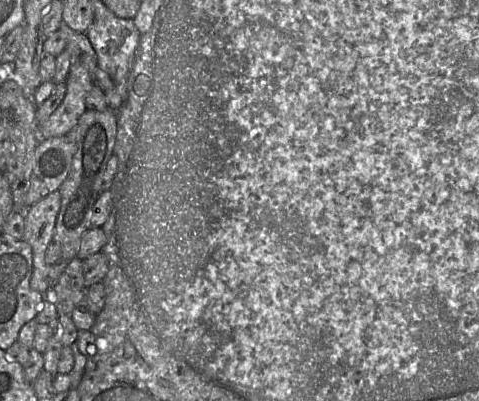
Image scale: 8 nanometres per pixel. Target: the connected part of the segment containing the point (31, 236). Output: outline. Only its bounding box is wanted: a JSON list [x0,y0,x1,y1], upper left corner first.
[23,190,61,295]

